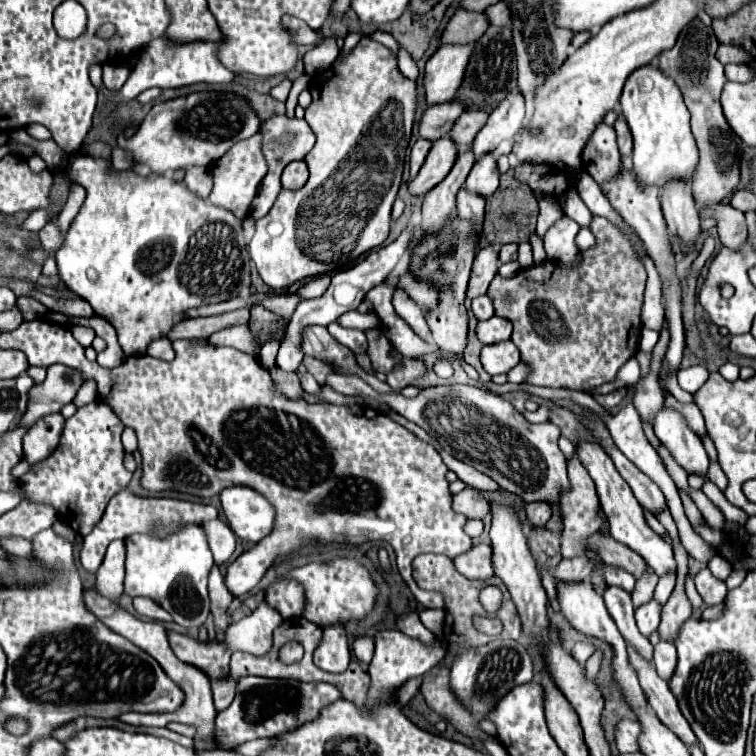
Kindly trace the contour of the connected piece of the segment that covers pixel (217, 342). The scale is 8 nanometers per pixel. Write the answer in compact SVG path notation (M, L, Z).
M232 326L232 328L224 328L220 332L214 332L208 338L210 344L214 346L232 346L238 348L242 352L248 352L254 356L256 350L256 338L250 334L248 326Z

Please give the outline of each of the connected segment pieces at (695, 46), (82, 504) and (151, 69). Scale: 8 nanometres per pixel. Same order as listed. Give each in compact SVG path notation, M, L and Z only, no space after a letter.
M696 18L680 32L674 48L660 52L658 56L660 70L666 76L674 78L674 82L684 94L684 102L692 116L690 128L700 152L698 170L692 176L692 192L700 206L726 200L736 190L740 178L738 154L742 152L742 140L738 140L738 136L730 130L718 102L726 78L724 78L724 66L714 56L716 50L718 50L718 42L712 28L704 26L702 20Z
M90 402L78 408L64 424L58 448L46 460L34 464L30 472L20 476L18 482L26 492L26 498L36 504L50 504L56 510L58 520L68 524L80 536L90 534L102 518L110 498L124 490L132 478L132 472L122 464L122 430L124 424L110 406Z
M160 36L152 40L142 49L138 64L132 68L130 78L122 86L122 90L112 92L110 104L122 104L124 100L136 98L140 92L148 88L178 88L178 86L188 86L196 82L206 82L206 84L224 84L232 82L234 74L222 66L218 59L218 42L195 41L186 44L172 42L166 36Z

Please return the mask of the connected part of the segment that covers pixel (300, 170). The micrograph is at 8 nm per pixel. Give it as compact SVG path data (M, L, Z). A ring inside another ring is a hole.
M290 162L282 172L282 188L286 190L300 190L308 180L308 166L306 162Z

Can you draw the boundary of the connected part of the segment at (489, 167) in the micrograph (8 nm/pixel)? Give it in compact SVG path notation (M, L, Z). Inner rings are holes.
M482 156L482 160L476 160L472 166L472 172L466 178L466 190L476 192L480 196L490 196L498 188L498 166L494 156Z

